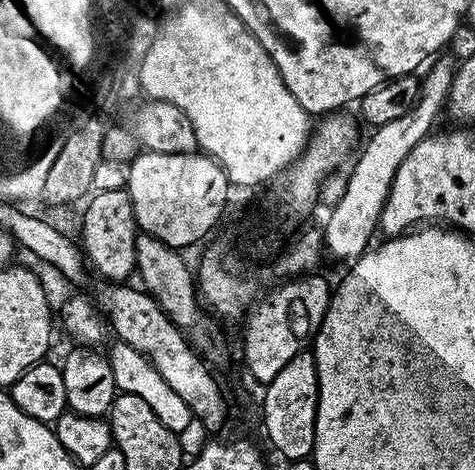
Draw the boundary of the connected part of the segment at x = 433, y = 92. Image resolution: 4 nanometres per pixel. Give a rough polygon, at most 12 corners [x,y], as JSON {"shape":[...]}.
{"shape":[[427,68],[407,113],[375,128],[322,230],[323,250],[351,260],[398,165],[432,134],[454,74]]}

